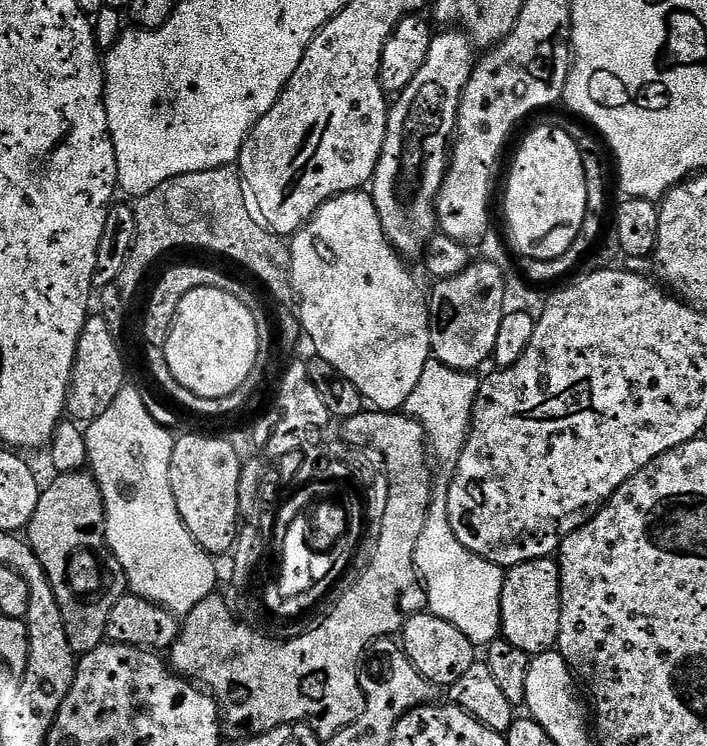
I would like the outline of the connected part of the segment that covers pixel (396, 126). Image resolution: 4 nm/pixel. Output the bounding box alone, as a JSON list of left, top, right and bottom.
[370,56,474,257]

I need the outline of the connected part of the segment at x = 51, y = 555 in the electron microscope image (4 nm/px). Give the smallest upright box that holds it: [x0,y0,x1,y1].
[26,470,126,654]

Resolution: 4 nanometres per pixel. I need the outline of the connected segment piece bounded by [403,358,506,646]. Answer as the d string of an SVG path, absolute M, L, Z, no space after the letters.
M430 359L426 366L423 367L418 385L415 386L414 393L407 398L403 411L405 415L419 422L420 429L427 440L427 451L429 448L437 466L437 468L434 468L432 476L431 506L428 508L427 520L422 526L420 543L414 550L414 562L418 565L418 575L423 583L424 591L428 593L429 601L433 605L436 603L437 606L435 605L435 607L437 609L448 607L456 611L445 611L443 613L444 620L450 622L450 626L458 626L458 630L462 630L462 634L466 634L466 638L470 638L472 644L487 646L495 642L495 640L501 639L502 636L500 631L500 603L502 602L502 586L504 585L506 572L504 568L494 562L487 561L486 558L472 553L467 543L459 540L453 534L449 522L449 486L452 485L458 458L461 457L461 451L471 429L472 408L476 401L476 396L472 393L472 379L475 376L476 374L471 371L459 371L456 368L446 366L438 359Z

